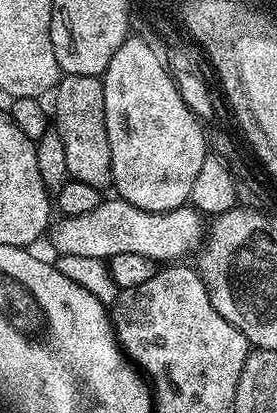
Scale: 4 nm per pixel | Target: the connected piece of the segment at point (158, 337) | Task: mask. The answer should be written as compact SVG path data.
M177 266L162 267L147 282L118 291L117 300L111 305L111 319L122 352L144 373L150 385L155 383L152 372L181 370L203 374L203 384L205 378L233 382L233 360L249 357L249 340L215 310L196 270L173 267Z

